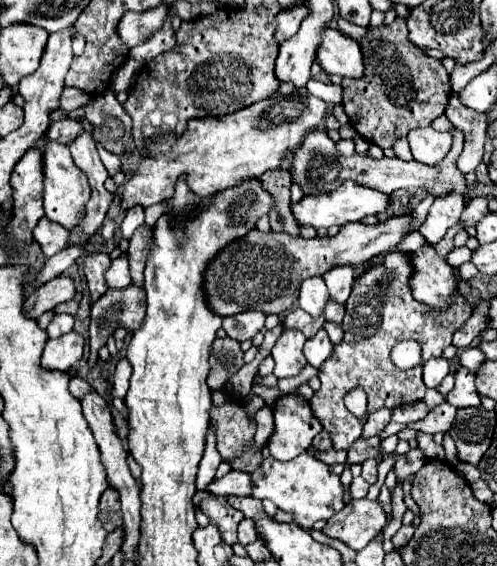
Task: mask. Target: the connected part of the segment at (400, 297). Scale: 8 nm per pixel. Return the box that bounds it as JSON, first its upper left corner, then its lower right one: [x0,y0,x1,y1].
[309,252,471,450]

